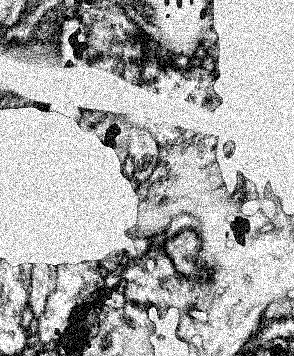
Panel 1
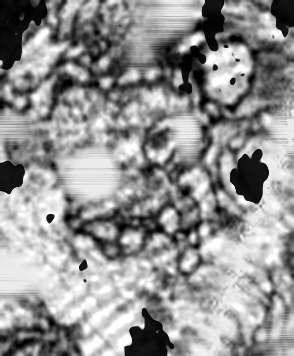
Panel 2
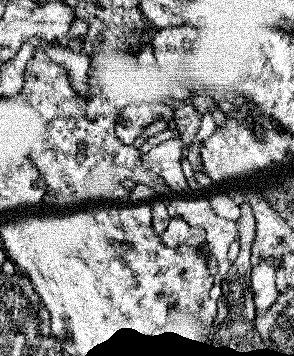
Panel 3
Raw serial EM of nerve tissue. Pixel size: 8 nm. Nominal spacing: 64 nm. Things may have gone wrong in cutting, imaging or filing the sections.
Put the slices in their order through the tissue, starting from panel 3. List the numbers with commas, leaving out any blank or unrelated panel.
3, 2, 1

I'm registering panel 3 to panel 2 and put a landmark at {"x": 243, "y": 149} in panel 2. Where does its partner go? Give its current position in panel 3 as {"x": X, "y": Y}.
{"x": 210, "y": 143}

